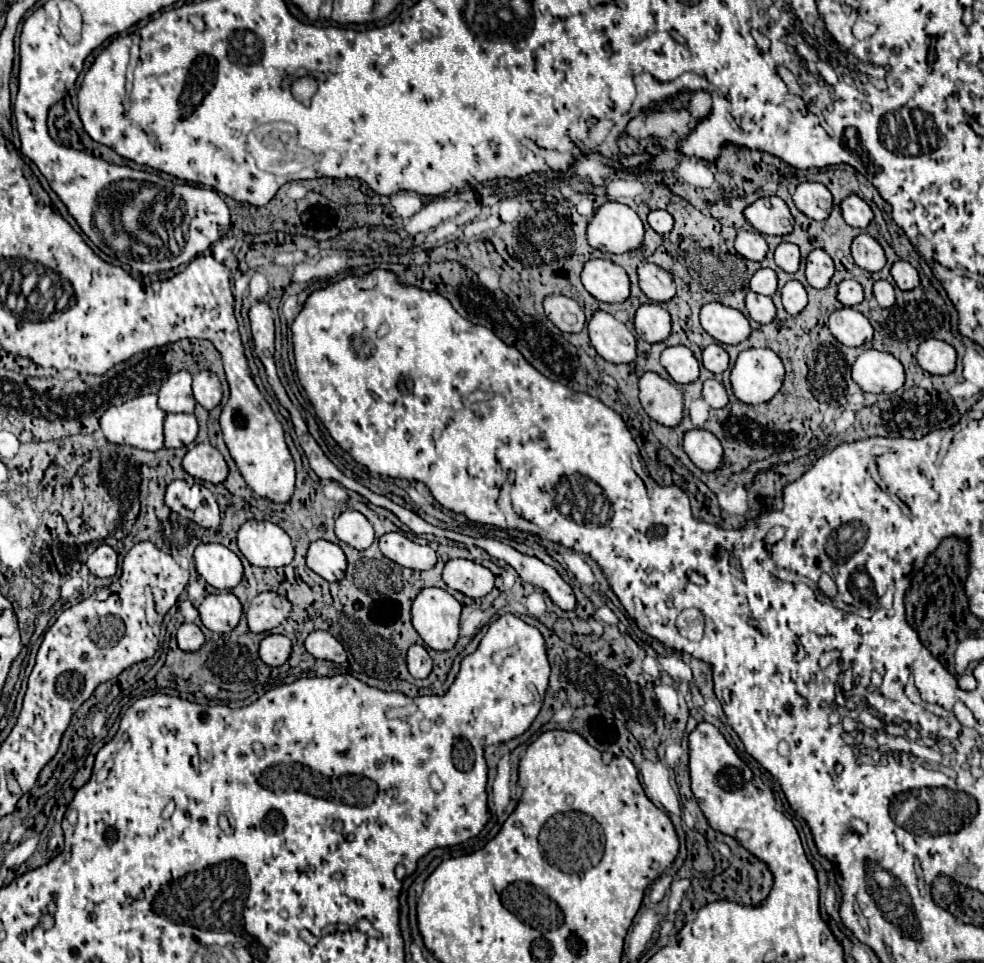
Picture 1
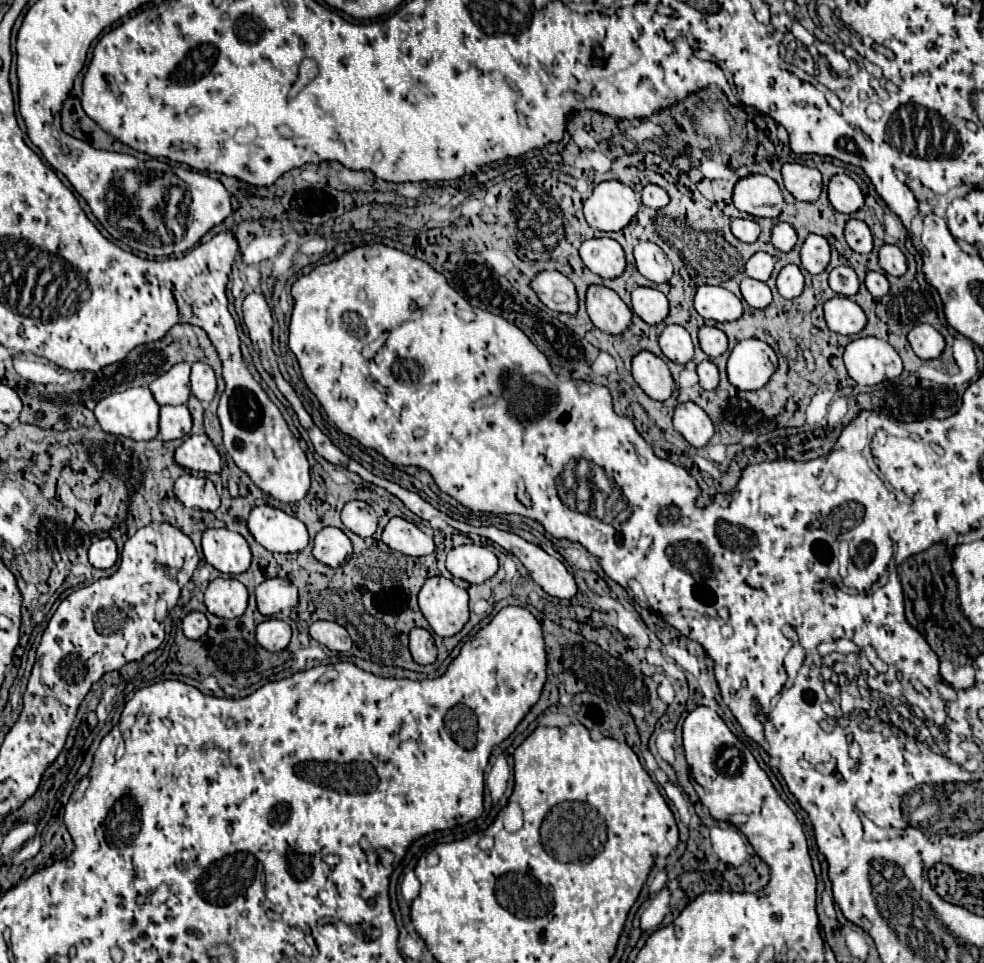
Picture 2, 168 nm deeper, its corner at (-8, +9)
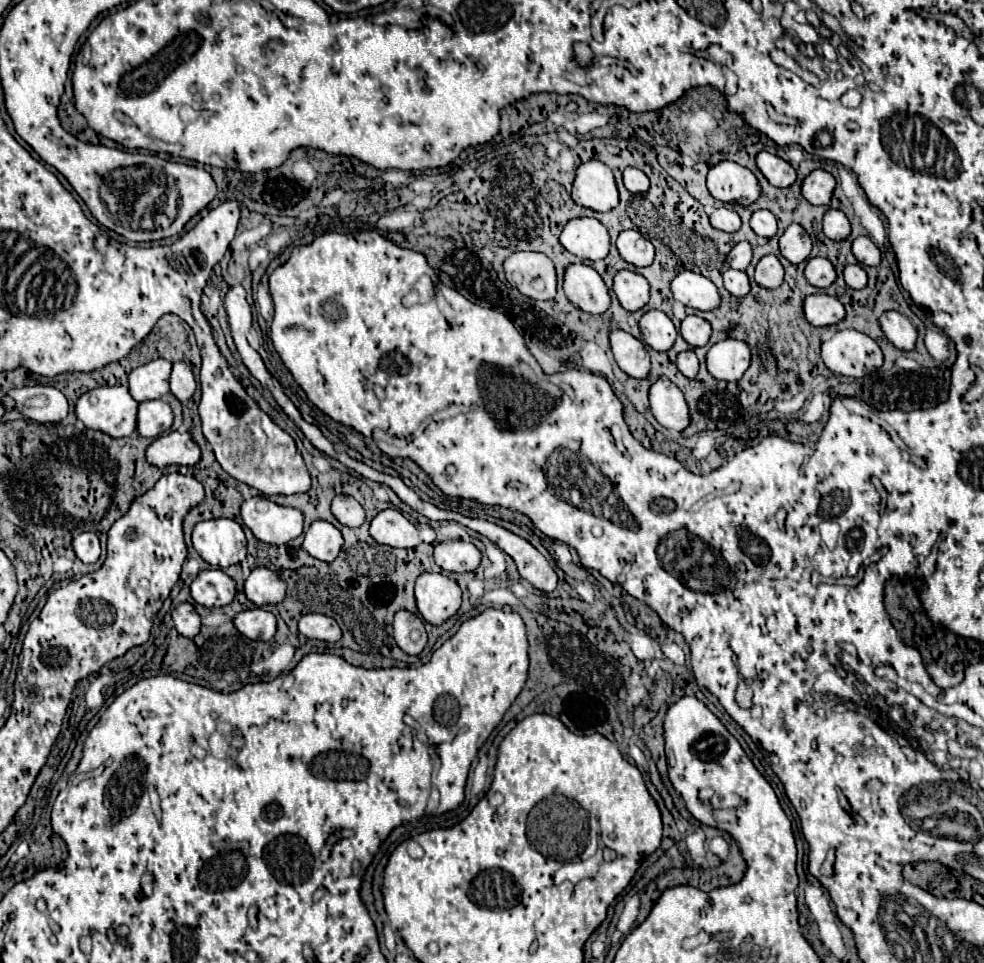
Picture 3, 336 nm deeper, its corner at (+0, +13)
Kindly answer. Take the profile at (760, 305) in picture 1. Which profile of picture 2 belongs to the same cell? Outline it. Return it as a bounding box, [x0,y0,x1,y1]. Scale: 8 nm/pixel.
[740,277,772,309]

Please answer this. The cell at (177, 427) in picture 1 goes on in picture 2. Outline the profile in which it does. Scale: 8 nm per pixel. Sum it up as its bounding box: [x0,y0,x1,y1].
[160,405,192,441]

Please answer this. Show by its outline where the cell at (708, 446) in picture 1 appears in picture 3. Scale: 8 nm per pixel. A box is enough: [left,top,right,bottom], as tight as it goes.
[650,379,692,435]

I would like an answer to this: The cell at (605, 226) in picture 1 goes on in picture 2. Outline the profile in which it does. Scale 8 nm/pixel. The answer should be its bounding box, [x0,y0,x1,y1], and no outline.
[584,179,638,231]

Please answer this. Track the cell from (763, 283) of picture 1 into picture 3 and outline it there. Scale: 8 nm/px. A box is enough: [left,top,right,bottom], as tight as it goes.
[728,243,752,271]

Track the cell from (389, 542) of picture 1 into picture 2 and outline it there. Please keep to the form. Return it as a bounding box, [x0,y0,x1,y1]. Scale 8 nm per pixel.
[382,517,434,557]

